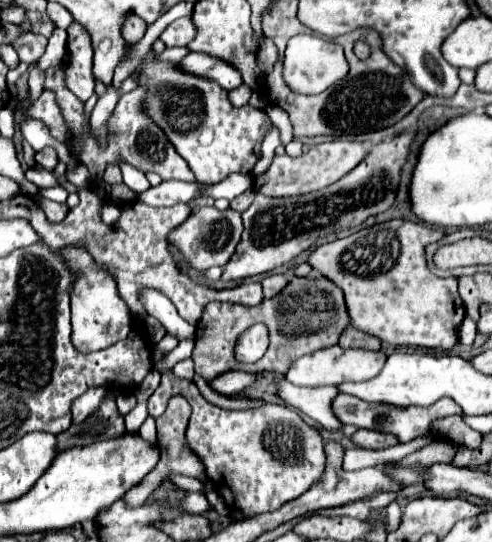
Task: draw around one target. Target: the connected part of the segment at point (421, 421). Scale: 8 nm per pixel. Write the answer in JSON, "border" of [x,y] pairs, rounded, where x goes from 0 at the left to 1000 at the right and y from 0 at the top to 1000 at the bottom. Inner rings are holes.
{"border":[[[689,727],[677,738],[677,764],[697,779],[697,782],[717,782],[726,790],[750,790],[750,793],[770,793],[770,797],[799,797],[815,815],[831,815],[839,808],[860,804],[872,793],[872,782],[884,771],[896,768],[917,768],[917,764],[937,764],[937,753],[929,753],[929,745],[921,745],[921,738],[888,738],[888,745],[876,745],[872,753],[799,753],[795,745],[742,745],[742,738],[726,734],[726,731],[709,731],[709,727]],[[709,749],[726,749],[722,764],[709,764],[705,753]]]}

